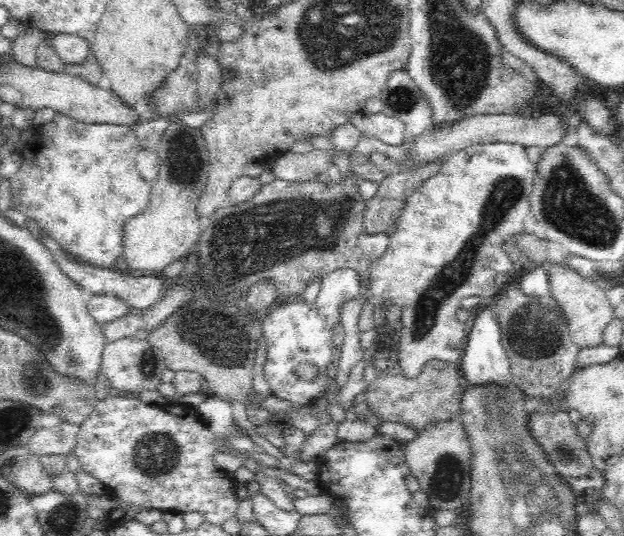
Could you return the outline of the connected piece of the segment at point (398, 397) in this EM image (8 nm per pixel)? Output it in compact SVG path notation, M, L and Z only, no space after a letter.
M390 360L387 367L377 373L376 380L367 385L365 402L382 421L403 423L422 433L428 424L448 421L460 414L463 380L458 365L449 361L428 361L419 377L410 378L404 376L396 360Z

